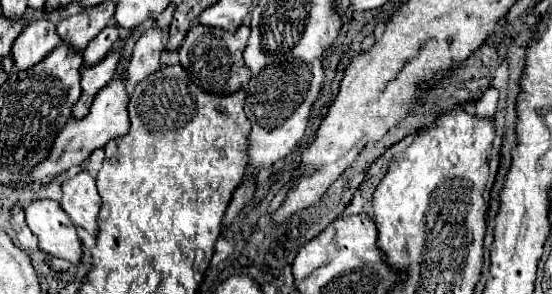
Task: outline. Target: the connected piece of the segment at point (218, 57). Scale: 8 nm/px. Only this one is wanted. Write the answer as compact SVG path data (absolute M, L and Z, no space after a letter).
M196 24L190 28L184 44L178 50L180 64L186 68L194 84L198 84L200 88L206 88L208 92L214 92L214 94L236 92L250 80L250 68L242 60L242 52L248 44L248 38L250 38L250 28L244 24L236 32Z

